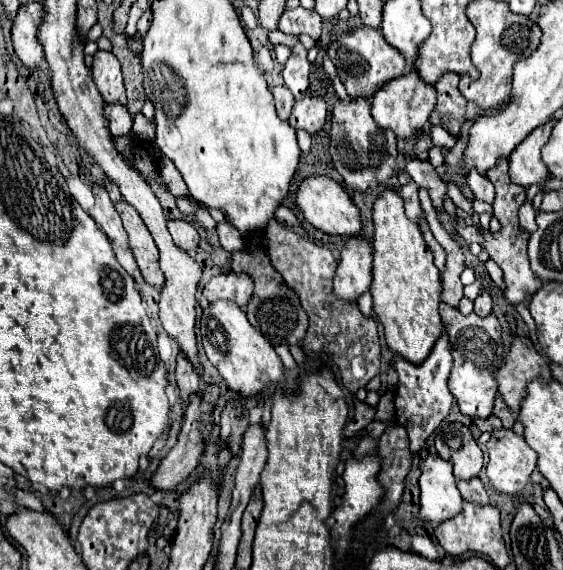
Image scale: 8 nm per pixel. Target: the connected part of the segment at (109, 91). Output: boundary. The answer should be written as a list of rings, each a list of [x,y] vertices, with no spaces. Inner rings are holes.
[[[98,50],[94,54],[92,78],[106,104],[126,104],[126,90],[120,62],[112,52]]]

